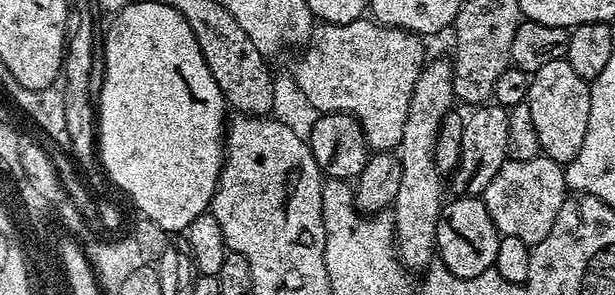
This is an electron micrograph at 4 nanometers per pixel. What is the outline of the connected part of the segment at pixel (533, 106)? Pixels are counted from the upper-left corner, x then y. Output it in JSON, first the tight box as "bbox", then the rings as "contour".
{"bbox":[526,60,590,165],"contour":[[[567,60],[548,62],[548,66],[540,66],[530,77],[530,89],[526,95],[528,110],[532,113],[532,126],[536,126],[536,138],[540,138],[541,155],[552,158],[560,165],[572,163],[576,154],[580,154],[580,146],[584,146],[584,134],[588,134],[588,110],[590,109],[590,86],[587,80],[580,78],[576,70]]]}

